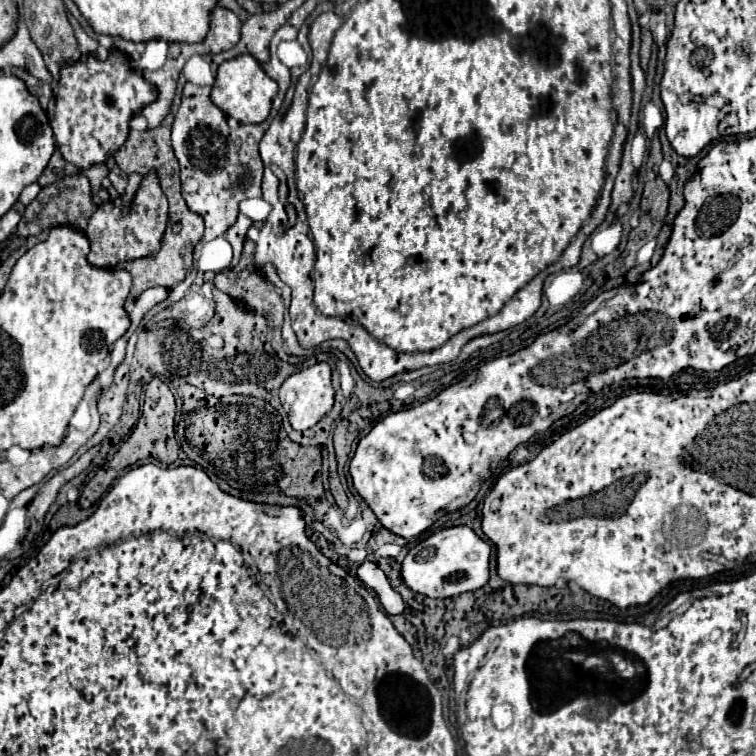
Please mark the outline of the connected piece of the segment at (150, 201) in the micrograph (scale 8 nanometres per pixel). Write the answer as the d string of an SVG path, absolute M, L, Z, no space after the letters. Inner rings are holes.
M151 173L143 177L143 183L129 207L127 215L121 215L121 211L111 203L101 203L93 217L89 219L89 227L85 229L85 235L91 243L91 251L87 255L89 263L101 269L115 267L121 261L131 261L131 259L143 259L151 257L159 251L161 239L165 233L167 225L167 199L159 187L157 175Z

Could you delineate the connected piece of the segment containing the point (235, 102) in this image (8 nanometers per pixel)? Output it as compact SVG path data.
M237 55L235 59L223 61L217 69L215 85L211 91L213 103L229 117L235 117L239 123L261 123L267 119L271 101L277 95L277 83L263 71L259 61L253 55Z

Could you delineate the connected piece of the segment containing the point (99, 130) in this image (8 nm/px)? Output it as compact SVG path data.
M119 51L111 53L107 61L101 61L97 57L87 57L87 59L79 59L75 65L63 67L59 91L55 95L55 119L51 121L61 155L79 169L95 163L103 163L127 139L129 119L151 101L155 101L155 87L147 83L141 73L131 69L129 59Z

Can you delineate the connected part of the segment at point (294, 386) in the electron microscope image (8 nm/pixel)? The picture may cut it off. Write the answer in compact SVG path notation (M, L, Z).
M315 363L299 373L293 373L285 379L285 383L279 389L279 399L283 409L287 411L289 423L297 431L305 431L319 423L321 417L325 417L333 407L333 385L331 385L331 369L327 363Z

